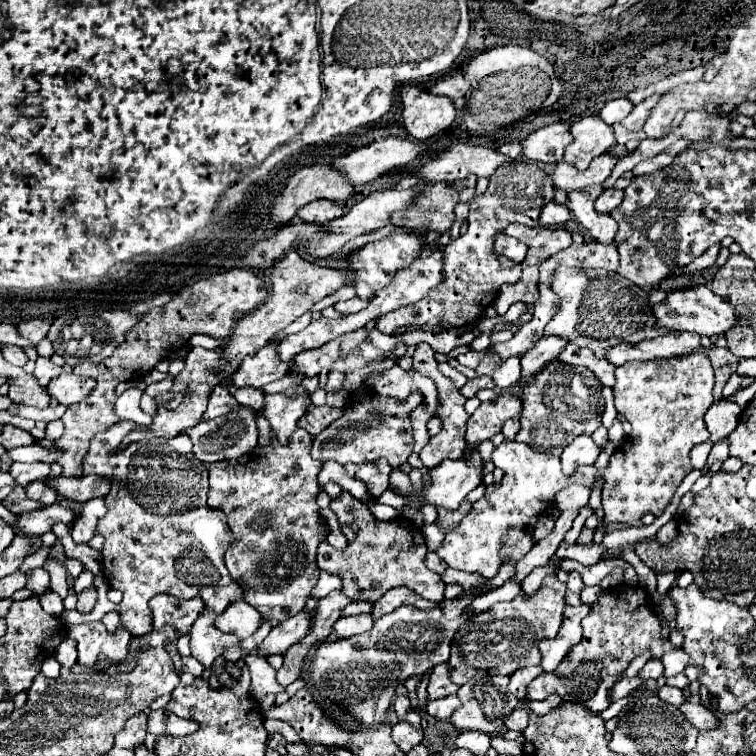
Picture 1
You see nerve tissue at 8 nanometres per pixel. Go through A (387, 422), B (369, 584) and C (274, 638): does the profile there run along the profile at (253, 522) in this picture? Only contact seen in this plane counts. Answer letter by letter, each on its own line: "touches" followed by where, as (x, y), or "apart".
A: touches (312, 455)
B: touches (315, 556)
C: touches (291, 616)

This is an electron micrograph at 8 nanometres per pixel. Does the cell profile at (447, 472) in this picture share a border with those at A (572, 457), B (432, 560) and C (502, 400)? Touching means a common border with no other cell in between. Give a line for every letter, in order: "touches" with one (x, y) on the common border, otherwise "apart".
A: apart
B: apart
C: touches (470, 455)

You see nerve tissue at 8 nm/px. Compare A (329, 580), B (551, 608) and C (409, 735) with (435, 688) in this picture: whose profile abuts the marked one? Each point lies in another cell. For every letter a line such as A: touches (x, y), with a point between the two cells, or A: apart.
A: apart
B: touches (450, 674)
C: apart

